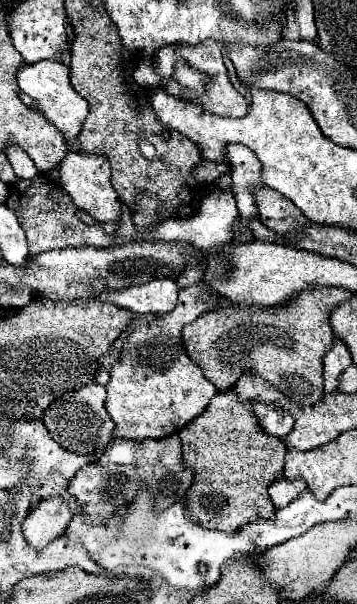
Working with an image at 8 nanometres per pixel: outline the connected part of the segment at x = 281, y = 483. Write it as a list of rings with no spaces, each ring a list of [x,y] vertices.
[[[280,478],[270,486],[270,498],[274,502],[276,508],[284,508],[288,506],[292,500],[296,500],[302,492],[306,490],[306,482],[304,480],[286,480]]]

